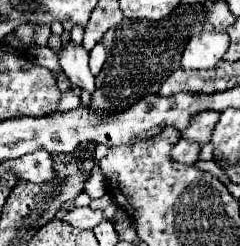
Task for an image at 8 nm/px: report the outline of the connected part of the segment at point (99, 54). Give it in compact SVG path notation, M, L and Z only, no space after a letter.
M97 43L97 45L93 47L93 51L91 51L91 57L89 57L91 73L93 73L93 75L97 75L97 73L103 69L105 61L107 61L107 51L105 51L105 47L103 47L101 43Z

